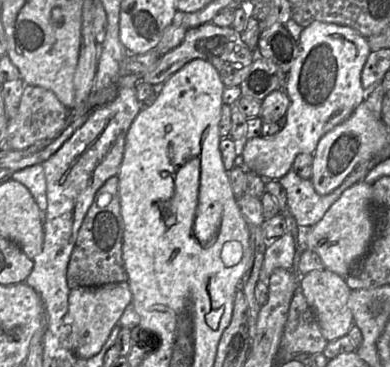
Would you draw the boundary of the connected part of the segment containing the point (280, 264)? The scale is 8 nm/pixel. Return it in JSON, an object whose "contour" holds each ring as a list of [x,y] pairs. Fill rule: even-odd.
{"contour":[[[284,233],[281,237],[268,243],[259,280],[268,285],[268,280],[275,269],[292,269],[296,250],[297,239],[290,233]]]}

